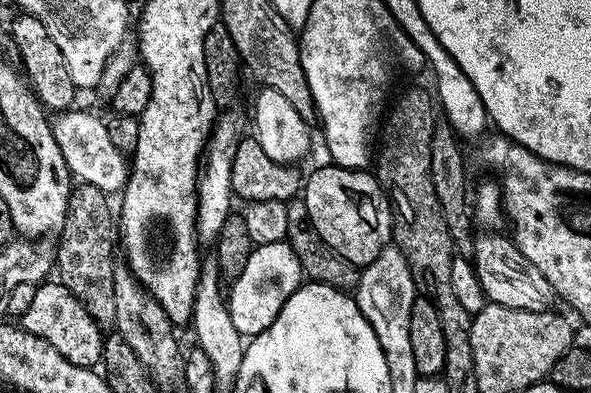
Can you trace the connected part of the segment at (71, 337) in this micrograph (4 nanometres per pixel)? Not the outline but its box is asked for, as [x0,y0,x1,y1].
[18,281,105,368]

